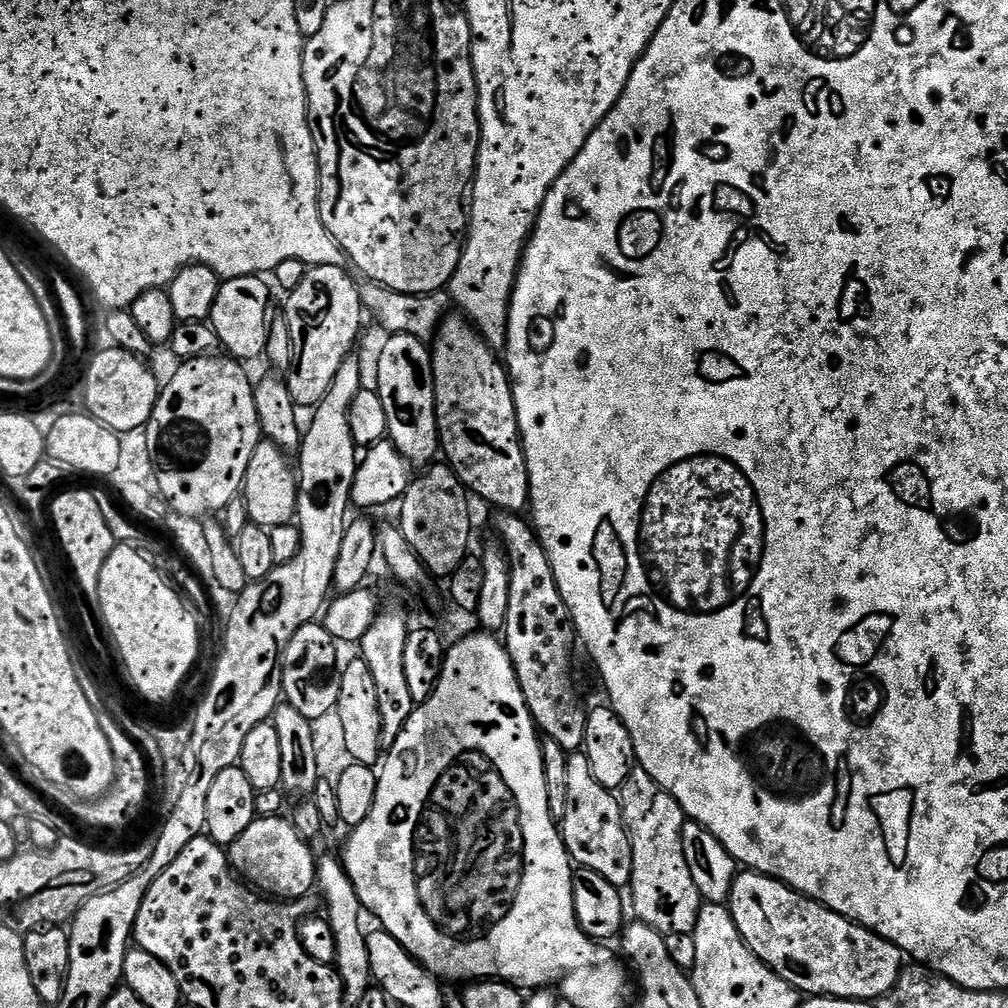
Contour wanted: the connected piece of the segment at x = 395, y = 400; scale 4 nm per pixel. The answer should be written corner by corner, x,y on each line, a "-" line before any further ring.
393,332
387,339
380,348
380,357
376,360
376,384
374,383
375,391
379,392
382,398
382,410
386,410
387,439
407,458
409,465
431,465
437,459
440,448
440,431
436,425
436,387
432,377
432,353
425,341
410,334

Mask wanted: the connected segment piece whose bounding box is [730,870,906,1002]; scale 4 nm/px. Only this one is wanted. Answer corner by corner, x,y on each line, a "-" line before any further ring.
744,870
737,875
730,897
730,911
736,929
757,958
786,978
790,986
809,997
832,996
835,1000
875,1002
899,984
900,974
906,967
904,953
886,938
811,900
809,896
795,892
789,884
783,884
772,876
763,876
761,872

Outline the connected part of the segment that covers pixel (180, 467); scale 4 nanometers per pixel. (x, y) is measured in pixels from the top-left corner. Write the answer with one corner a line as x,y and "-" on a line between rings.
209,354
207,356
199,356
193,360
183,361
179,365
180,369
169,378
160,389
160,397
156,399
154,410
150,414
147,425
144,428
146,434
146,442
150,446
150,458
156,467
156,484
160,488
160,496
168,499
168,504
172,507
171,511
177,516
194,516
197,518
212,518
215,514
223,513
224,508
236,496
241,495
244,479
246,478
246,470
250,466
250,458
254,458
254,450
260,444
262,433
260,423
258,422
258,410
254,406
254,387
253,377
248,377
248,372
243,363
239,360
233,360
227,354

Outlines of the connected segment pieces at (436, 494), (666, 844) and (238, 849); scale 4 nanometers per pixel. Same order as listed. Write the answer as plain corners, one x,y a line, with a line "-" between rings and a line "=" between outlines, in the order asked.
436,462
425,467
420,477
409,483
398,501
398,527
410,542
414,554
424,563
433,577
447,578
470,555
468,543
472,540
472,508
468,505
470,493
456,477
456,471
447,463
=
639,766
633,768
630,778
618,790
620,809
624,815
624,825
628,828
630,846
633,847
633,874
630,885
630,908
637,912
639,923
648,924
662,933
691,934
696,929
701,899
698,886
694,886
694,877
690,875
690,866
686,866
686,854
682,854
682,830
686,817
682,806
669,792
662,789
=
261,816
233,842
227,845
228,861
233,869
253,889
272,898
304,898
317,887
316,862
313,845
298,834
291,819
279,816

